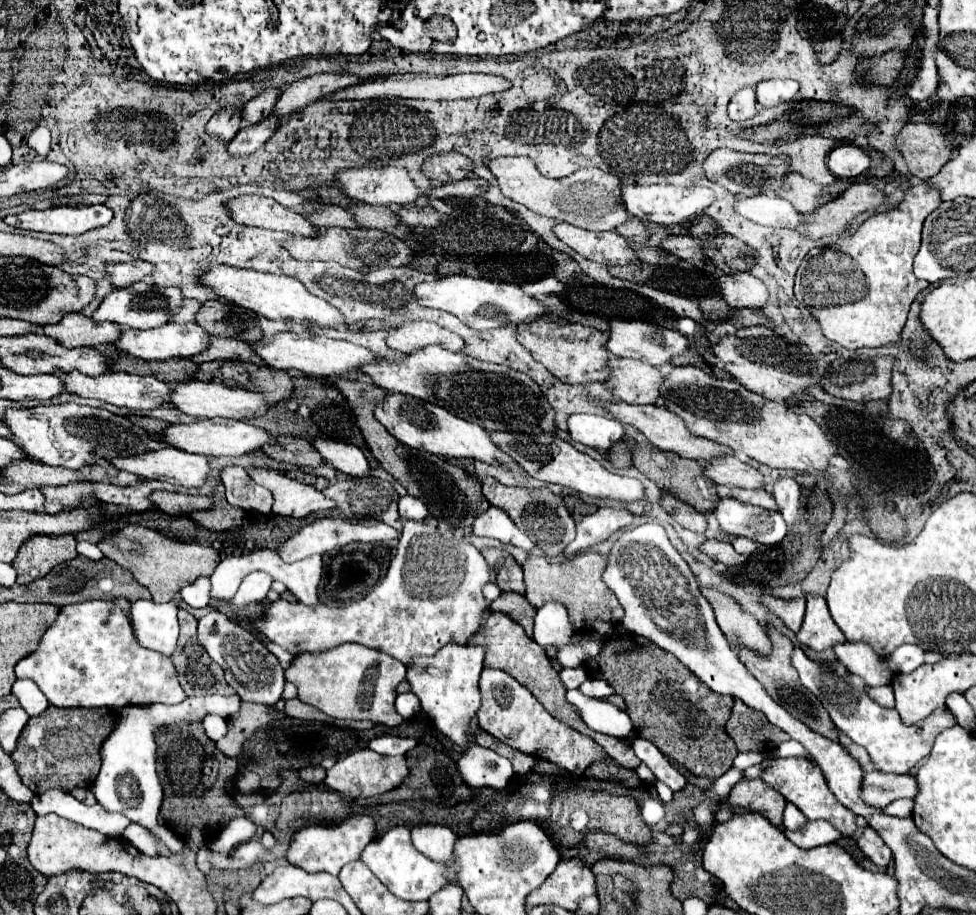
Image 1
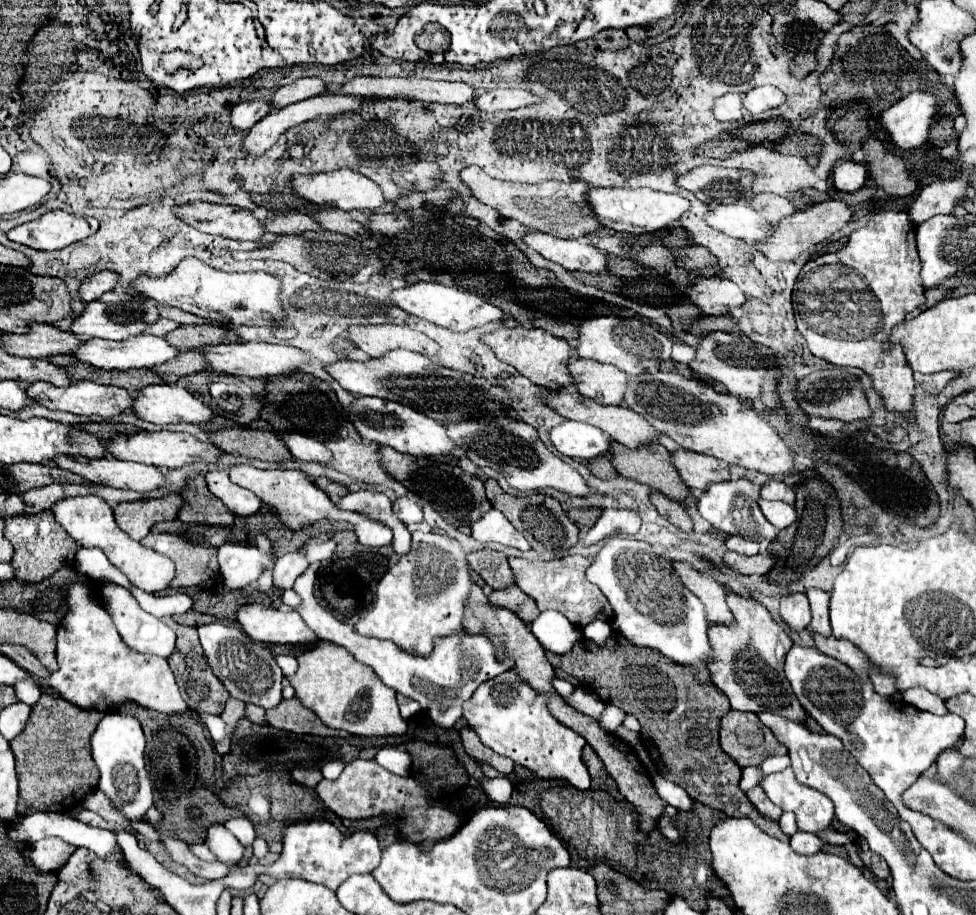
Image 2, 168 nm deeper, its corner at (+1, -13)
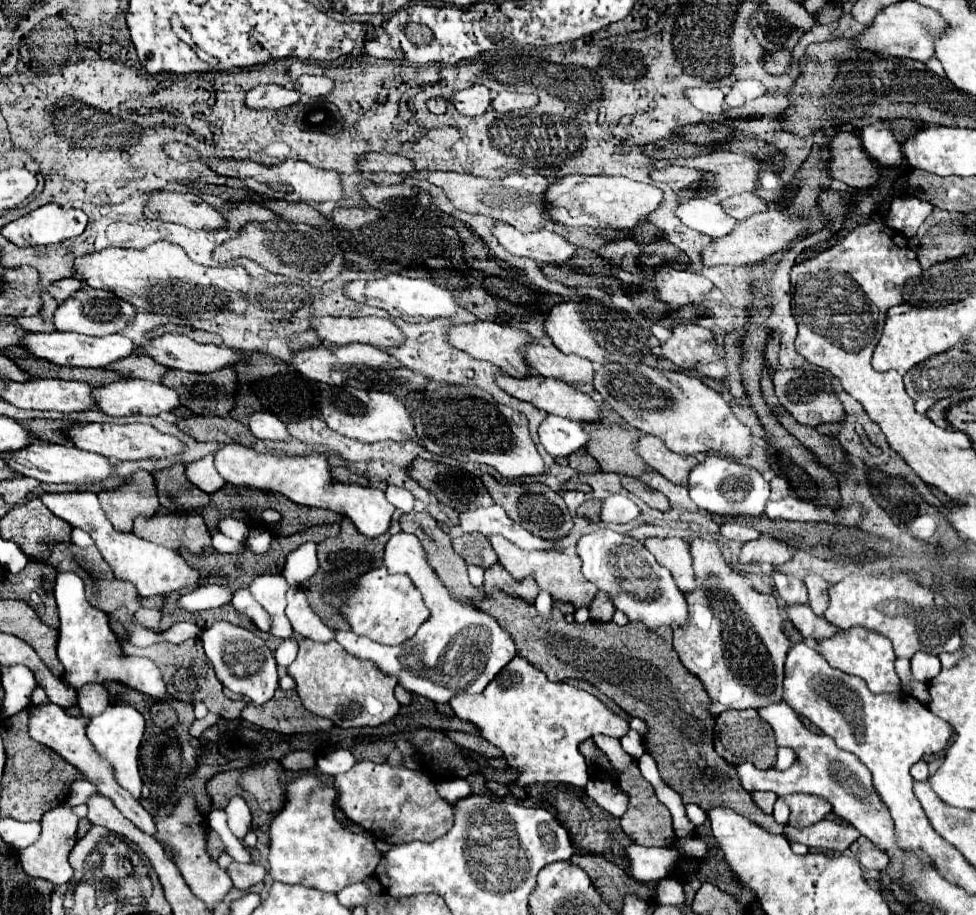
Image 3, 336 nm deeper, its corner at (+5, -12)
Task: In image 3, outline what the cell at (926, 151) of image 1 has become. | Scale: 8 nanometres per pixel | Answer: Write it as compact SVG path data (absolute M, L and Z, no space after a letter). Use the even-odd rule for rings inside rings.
M838 133L830 139L830 175L856 189L870 189L878 183L878 165L866 155L854 133Z

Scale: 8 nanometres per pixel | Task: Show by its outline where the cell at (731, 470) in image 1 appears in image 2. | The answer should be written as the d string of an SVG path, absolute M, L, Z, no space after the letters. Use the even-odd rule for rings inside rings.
M684 448L670 452L670 456L672 456L672 464L676 466L682 482L688 488L702 492L702 488L708 488L710 482L720 482L720 480L730 478L728 468L722 466L712 456L696 454L696 452L690 452L690 450L684 450Z

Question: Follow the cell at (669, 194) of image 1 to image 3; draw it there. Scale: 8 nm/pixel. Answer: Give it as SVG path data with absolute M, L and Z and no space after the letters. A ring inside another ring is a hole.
M568 175L550 185L546 195L546 211L556 223L570 227L598 227L598 229L632 229L640 221L646 221L652 211L660 207L664 191L632 181L628 177L604 177L604 175Z

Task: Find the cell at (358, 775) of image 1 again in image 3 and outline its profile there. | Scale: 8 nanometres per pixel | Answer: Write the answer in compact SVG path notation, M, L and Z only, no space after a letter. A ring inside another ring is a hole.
M360 761L350 771L334 777L338 807L344 815L388 843L432 842L454 825L454 809L436 793L436 785L422 771L392 767L388 763Z

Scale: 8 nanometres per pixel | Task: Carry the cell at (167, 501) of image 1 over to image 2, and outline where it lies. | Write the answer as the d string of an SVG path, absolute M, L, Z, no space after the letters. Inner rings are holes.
M168 494L164 498L146 498L136 502L122 502L114 508L114 518L120 528L134 540L142 540L152 524L160 520L174 520L178 510L184 506L178 494Z

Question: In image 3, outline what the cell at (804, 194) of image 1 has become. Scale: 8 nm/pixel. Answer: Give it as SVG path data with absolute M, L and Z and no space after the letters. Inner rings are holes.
M742 193L722 201L722 207L736 219L748 219L754 213L768 211L768 203L760 199L756 193Z

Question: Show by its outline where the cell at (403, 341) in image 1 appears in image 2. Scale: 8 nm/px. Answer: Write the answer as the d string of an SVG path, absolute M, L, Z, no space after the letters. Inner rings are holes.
M398 324L350 326L348 340L372 358L382 356L384 352L396 348L406 348L424 356L434 356L438 352L438 344L434 340L430 340L422 332L412 330L410 326L398 326Z

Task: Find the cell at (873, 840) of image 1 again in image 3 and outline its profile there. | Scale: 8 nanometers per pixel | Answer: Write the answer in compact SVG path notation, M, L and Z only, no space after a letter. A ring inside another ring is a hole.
M860 837L858 841L854 841L850 845L850 853L866 867L866 869L876 869L876 871L884 871L890 863L888 855L884 851L878 851L866 837Z

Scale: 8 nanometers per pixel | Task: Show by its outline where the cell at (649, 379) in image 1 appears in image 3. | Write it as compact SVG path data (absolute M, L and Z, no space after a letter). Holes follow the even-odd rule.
M532 343L530 347L526 347L524 357L528 359L528 365L532 367L532 371L540 373L542 377L564 381L582 393L594 391L592 361L586 361L578 355L564 355L554 345L544 347L540 343Z

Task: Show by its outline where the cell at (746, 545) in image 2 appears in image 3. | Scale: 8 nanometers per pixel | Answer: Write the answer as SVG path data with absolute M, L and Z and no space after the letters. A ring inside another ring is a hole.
M724 523L720 527L720 533L730 539L730 541L740 541L740 543L748 543L748 541L756 541L760 537L760 533L750 527L750 525L742 525L742 523Z

